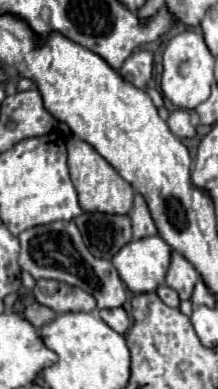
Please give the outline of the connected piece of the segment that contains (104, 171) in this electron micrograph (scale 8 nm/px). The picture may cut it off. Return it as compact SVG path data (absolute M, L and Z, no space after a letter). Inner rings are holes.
M71 138L67 142L67 152L69 152L69 172L73 186L79 194L79 206L85 212L103 212L103 214L129 214L133 206L133 196L135 190L131 188L129 182L125 182L115 168L95 152L93 146L89 146L83 140Z

